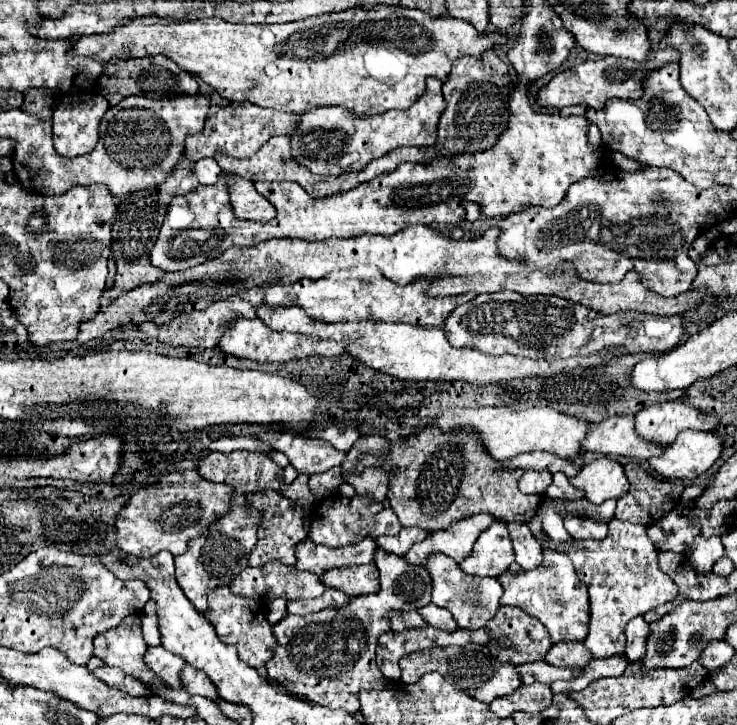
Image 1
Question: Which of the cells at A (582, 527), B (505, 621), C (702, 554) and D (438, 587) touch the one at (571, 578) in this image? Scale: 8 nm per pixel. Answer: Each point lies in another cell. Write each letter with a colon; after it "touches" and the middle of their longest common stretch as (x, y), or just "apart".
A: apart
B: touches (532, 616)
C: apart
D: touches (502, 590)

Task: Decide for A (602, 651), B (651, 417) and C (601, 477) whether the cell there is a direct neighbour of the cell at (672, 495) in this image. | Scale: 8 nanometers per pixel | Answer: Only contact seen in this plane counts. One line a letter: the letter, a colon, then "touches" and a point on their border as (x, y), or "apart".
A: touches (631, 522)
B: apart
C: touches (628, 483)

